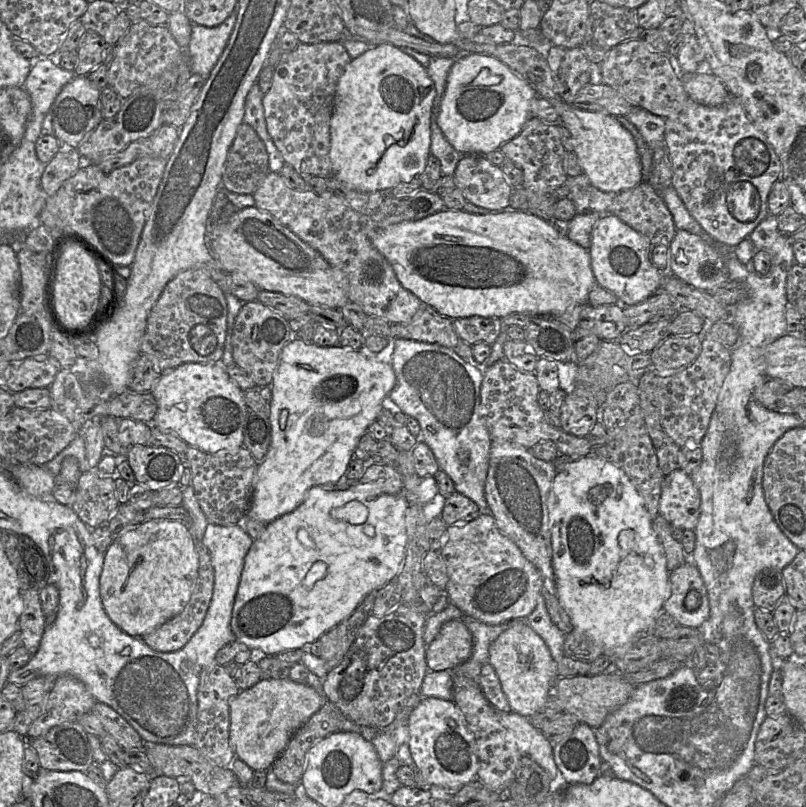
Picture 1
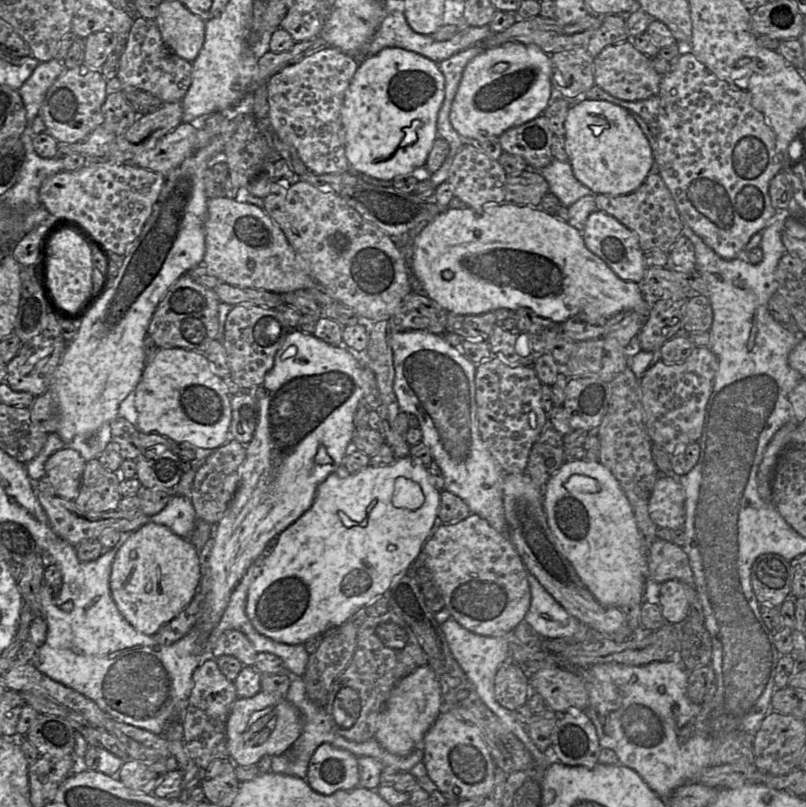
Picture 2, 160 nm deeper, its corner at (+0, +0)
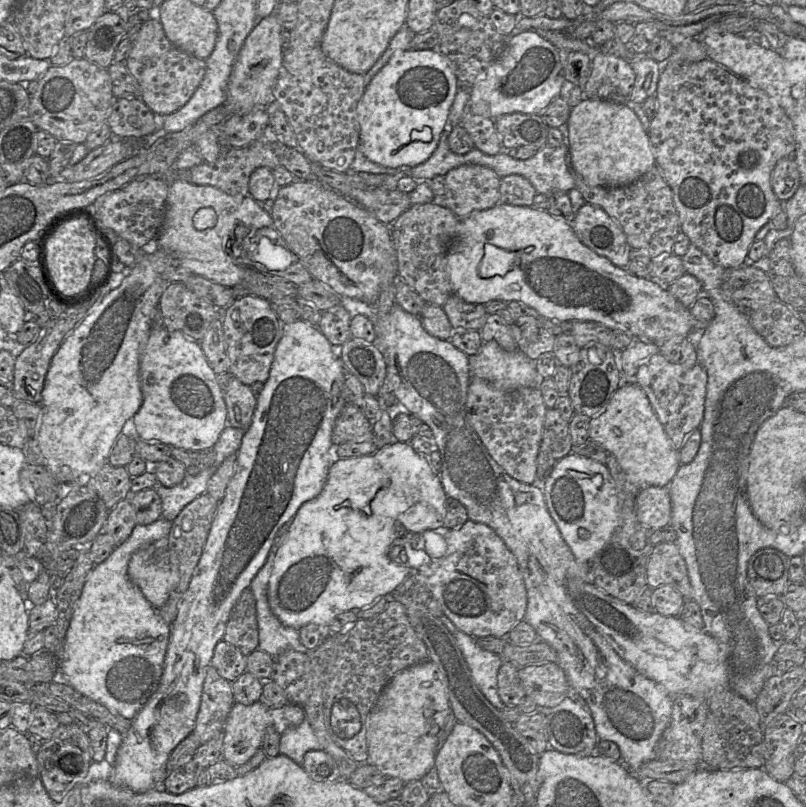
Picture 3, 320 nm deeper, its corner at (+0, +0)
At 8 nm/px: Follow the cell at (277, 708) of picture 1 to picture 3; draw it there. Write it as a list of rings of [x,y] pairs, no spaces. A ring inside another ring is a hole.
[[[262,700],[251,705],[234,703],[224,725],[222,758],[234,767],[247,763],[261,748],[267,727],[275,723],[275,712]]]

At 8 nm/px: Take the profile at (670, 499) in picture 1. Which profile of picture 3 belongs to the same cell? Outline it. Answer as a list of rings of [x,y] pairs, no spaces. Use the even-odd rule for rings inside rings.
[[[648,486],[636,496],[639,522],[650,530],[663,529],[670,524],[672,505],[667,487]]]

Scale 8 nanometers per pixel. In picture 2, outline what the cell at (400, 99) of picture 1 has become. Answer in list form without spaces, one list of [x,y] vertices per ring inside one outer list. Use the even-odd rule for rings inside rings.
[[[396,47],[384,48],[359,63],[341,108],[345,154],[351,170],[393,182],[422,170],[438,137],[437,116],[444,96],[445,78],[438,64],[412,51]]]

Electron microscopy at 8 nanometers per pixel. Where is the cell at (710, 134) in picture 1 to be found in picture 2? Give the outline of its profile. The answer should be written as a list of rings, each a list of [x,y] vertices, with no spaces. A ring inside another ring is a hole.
[[[683,49],[680,55],[671,63],[671,69],[661,78],[658,93],[659,108],[657,122],[659,135],[656,138],[657,150],[655,151],[655,163],[657,171],[664,184],[671,193],[677,211],[683,224],[688,225],[702,241],[717,255],[724,259],[733,259],[743,256],[743,250],[750,238],[763,229],[778,216],[778,211],[772,206],[769,196],[769,184],[773,177],[782,170],[781,153],[777,152],[776,137],[772,128],[768,125],[764,115],[755,109],[751,103],[750,94],[738,86],[719,79],[703,63],[701,63],[689,49]]]

